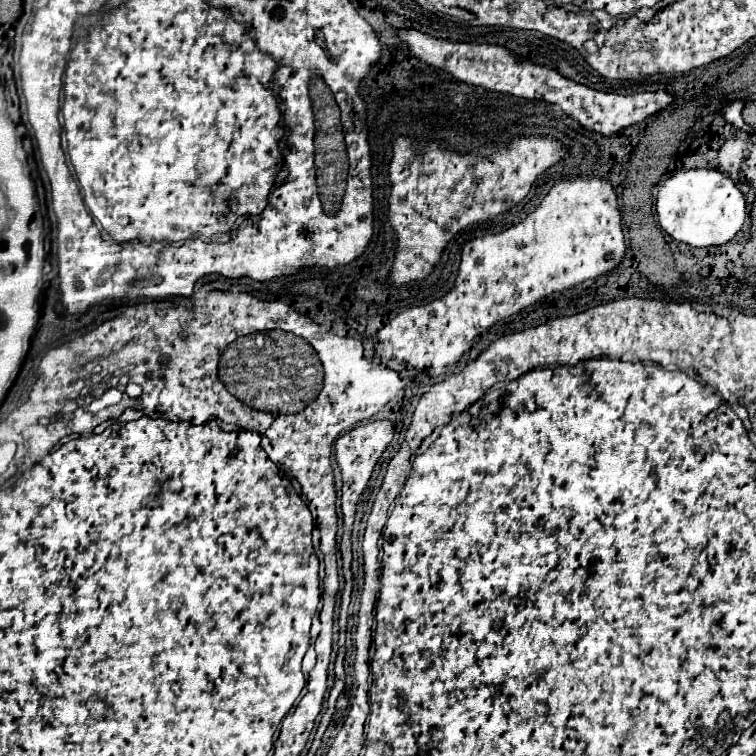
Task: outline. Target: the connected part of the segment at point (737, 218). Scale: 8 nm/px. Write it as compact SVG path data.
M686 170L664 182L656 200L660 226L678 242L710 248L730 242L744 226L746 200L736 184L718 170Z

